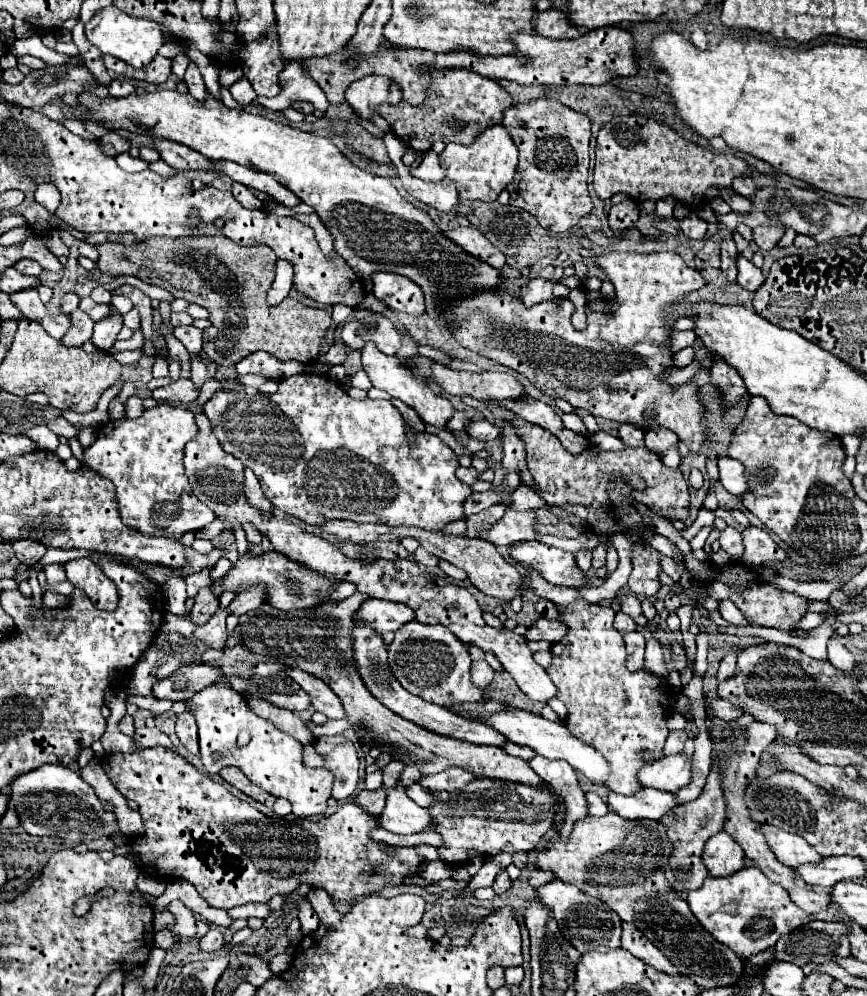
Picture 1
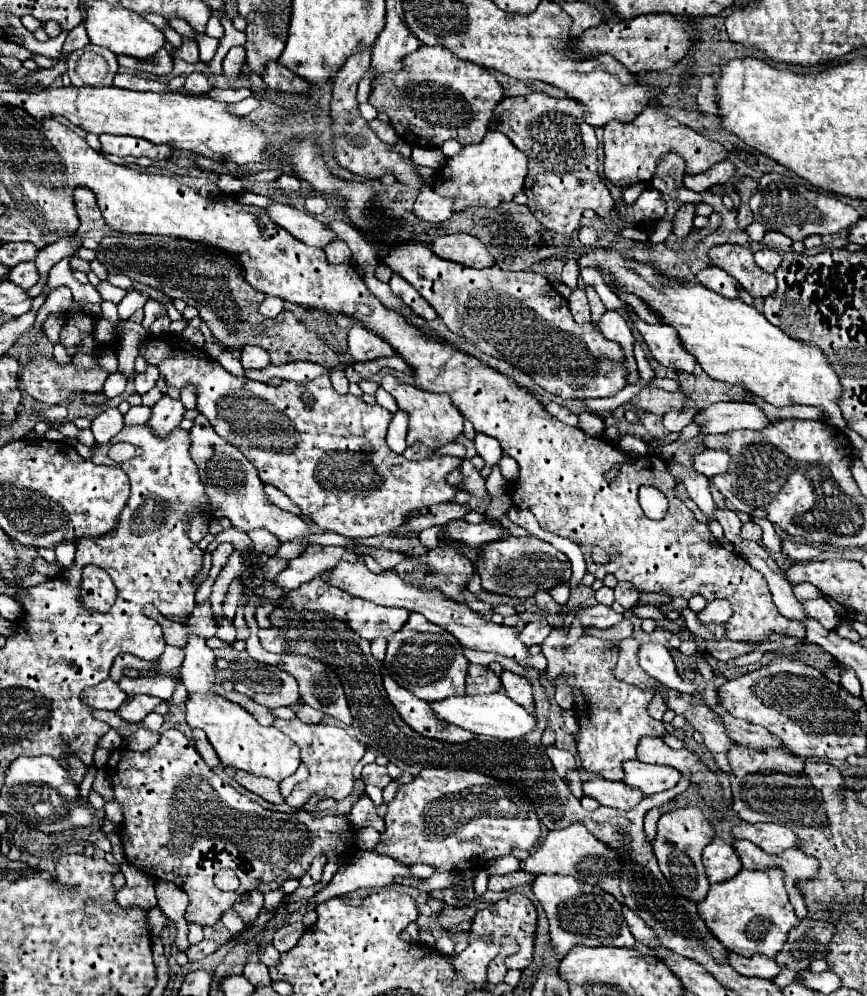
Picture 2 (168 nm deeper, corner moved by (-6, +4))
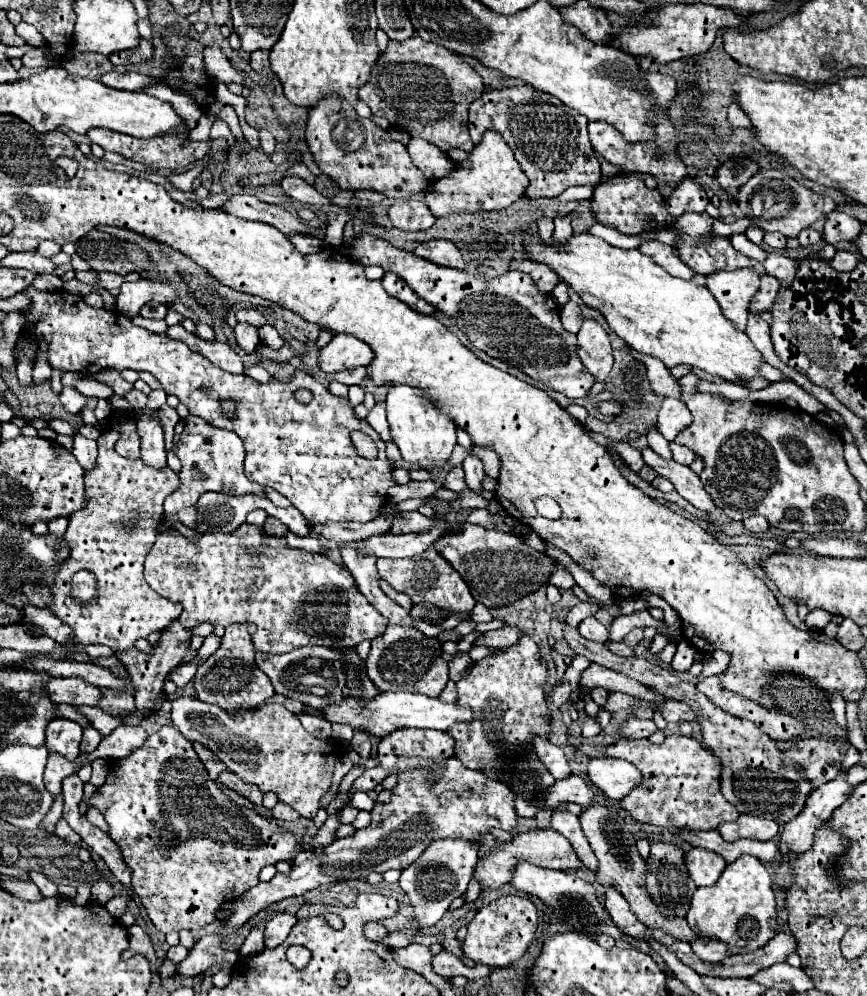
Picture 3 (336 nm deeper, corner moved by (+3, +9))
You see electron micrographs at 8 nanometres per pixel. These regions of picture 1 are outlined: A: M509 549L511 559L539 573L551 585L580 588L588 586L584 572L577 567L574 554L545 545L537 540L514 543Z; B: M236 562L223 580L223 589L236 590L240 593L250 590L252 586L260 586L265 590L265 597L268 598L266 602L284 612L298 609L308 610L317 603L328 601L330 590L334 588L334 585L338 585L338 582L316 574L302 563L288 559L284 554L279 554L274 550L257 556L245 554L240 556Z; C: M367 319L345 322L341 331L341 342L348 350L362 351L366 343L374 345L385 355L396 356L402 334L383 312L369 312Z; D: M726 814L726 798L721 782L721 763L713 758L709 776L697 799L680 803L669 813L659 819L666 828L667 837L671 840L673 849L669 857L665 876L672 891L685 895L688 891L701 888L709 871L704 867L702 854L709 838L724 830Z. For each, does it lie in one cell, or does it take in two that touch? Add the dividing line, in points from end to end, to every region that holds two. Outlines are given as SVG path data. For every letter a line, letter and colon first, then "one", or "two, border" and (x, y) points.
A: one
B: one
C: one
D: one

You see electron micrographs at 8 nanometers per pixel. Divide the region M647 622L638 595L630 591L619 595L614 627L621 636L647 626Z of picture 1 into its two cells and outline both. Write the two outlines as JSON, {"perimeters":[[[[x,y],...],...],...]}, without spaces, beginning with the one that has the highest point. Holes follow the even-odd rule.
{"perimeters":[[[[626,592],[618,597],[616,609],[623,611],[623,614],[629,615],[638,627],[647,626],[648,620],[643,614],[640,597],[633,592]]],[[[616,609],[616,616],[614,620],[614,627],[621,636],[627,633],[633,632],[638,629],[635,621],[629,617],[627,614],[623,614],[623,611]]]]}

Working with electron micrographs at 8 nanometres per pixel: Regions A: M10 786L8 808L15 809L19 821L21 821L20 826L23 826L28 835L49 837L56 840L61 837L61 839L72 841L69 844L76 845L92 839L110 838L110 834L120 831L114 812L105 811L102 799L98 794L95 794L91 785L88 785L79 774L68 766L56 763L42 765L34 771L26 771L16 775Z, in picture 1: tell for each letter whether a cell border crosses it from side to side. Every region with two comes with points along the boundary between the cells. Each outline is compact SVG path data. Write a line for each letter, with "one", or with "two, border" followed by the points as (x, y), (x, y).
A: one

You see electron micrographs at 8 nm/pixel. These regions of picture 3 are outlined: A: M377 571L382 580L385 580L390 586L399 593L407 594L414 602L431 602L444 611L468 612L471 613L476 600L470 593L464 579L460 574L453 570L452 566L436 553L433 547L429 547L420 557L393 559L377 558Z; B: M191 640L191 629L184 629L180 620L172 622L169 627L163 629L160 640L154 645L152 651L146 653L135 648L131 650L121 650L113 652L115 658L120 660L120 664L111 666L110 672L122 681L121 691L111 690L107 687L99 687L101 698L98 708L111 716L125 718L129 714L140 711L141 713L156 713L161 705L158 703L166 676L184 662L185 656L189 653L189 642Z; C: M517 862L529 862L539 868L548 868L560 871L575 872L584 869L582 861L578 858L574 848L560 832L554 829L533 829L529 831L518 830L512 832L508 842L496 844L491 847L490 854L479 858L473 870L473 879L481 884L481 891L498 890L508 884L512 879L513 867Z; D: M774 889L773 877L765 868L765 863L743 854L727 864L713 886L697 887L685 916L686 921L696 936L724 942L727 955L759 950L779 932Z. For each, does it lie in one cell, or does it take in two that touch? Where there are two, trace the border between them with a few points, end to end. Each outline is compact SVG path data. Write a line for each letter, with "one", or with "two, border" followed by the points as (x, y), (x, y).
A: one
B: two, border (120, 663), (126, 667), (134, 684), (134, 705), (137, 710)
C: one
D: one

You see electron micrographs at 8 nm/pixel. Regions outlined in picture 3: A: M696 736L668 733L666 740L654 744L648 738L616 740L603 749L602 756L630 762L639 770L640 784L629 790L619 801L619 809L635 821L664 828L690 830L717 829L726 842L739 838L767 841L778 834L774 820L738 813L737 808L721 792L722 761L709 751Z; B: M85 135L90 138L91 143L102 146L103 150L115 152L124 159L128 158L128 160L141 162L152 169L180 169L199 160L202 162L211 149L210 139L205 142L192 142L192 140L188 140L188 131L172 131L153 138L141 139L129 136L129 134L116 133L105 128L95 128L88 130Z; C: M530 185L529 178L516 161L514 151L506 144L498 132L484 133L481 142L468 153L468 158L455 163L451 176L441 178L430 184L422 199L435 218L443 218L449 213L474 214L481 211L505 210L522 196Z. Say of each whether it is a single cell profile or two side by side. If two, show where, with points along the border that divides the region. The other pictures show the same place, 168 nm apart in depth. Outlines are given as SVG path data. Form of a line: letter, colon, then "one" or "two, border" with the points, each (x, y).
A: two, border (740, 813), (736, 819), (720, 823), (717, 829)
B: one
C: one

